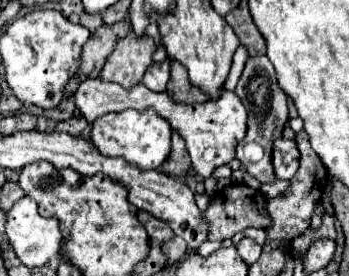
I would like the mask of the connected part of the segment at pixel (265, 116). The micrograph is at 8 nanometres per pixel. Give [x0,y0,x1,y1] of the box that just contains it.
[235,55,289,183]

